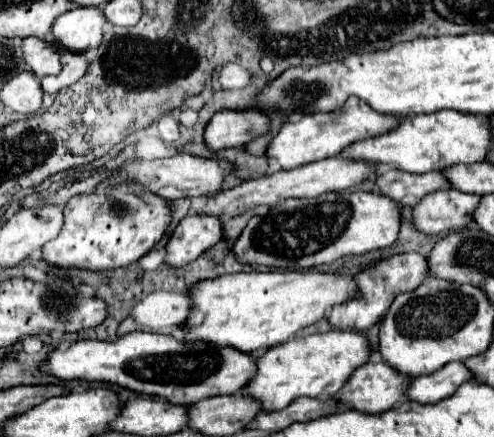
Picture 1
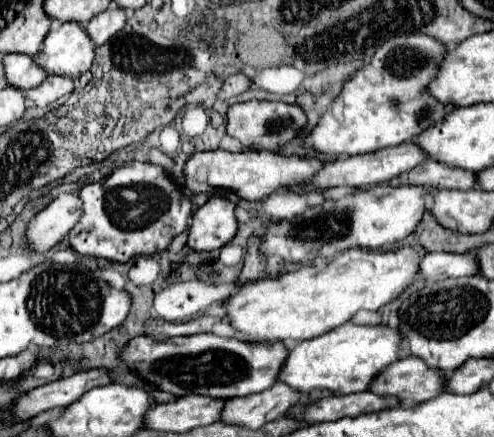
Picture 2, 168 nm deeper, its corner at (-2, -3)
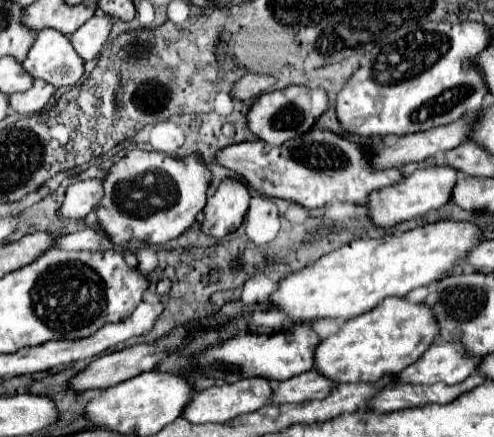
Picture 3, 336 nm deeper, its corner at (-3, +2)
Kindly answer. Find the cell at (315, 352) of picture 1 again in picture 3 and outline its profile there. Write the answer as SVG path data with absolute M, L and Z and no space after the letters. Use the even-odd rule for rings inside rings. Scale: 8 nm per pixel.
M385 299L365 315L347 319L335 335L323 339L313 349L313 369L337 383L375 383L419 359L435 337L437 329L429 307L405 299Z

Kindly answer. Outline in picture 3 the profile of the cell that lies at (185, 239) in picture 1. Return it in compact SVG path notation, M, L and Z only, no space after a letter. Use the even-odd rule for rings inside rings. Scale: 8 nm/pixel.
M225 179L217 191L207 199L203 209L201 231L215 239L223 239L225 235L239 229L245 211L249 205L249 191L243 183Z

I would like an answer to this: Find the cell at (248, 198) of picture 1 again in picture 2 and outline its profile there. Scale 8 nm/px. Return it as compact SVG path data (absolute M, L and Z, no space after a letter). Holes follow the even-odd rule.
M406 142L406 144L398 144L392 148L382 148L378 152L370 152L370 154L356 154L356 156L348 156L348 158L338 158L334 162L328 162L324 166L324 170L320 170L314 176L314 182L318 188L336 188L336 186L352 186L352 188L366 188L366 186L374 186L380 182L388 182L394 176L400 176L404 172L410 172L410 168L418 166L420 162L424 162L428 156L426 152L422 152L422 148L416 148L416 144Z

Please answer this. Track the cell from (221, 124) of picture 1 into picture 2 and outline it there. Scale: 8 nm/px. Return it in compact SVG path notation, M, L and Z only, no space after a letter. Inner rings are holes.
M250 100L242 104L234 104L228 110L228 134L242 142L244 148L250 150L270 150L278 152L284 144L294 140L306 126L308 118L304 110L296 104L286 102L268 102L268 100Z

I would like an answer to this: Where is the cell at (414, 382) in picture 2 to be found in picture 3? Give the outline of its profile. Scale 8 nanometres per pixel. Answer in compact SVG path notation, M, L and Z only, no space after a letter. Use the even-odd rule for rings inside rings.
M433 343L415 363L405 367L397 381L401 383L445 383L455 385L473 375L477 361L463 353L463 347L457 343Z

